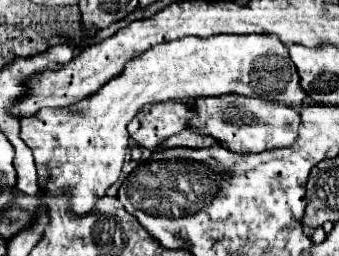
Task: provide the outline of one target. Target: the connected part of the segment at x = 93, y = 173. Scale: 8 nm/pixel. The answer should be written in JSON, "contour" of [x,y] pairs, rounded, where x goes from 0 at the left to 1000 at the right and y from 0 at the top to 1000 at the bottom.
{"contour":[[[628,137],[628,152],[522,152],[499,168],[475,168],[440,191],[416,230],[392,230],[381,262],[345,301],[333,301],[298,355],[221,402],[209,418],[150,426],[133,418],[97,457],[62,465],[62,543],[97,590],[115,730],[127,754],[168,762],[180,738],[209,738],[209,809],[221,840],[257,840],[280,816],[292,770],[351,699],[357,652],[369,637],[369,598],[381,582],[381,520],[375,480],[422,426],[422,410],[451,410],[469,395],[540,395],[558,379],[640,379],[658,363],[711,363],[711,371],[770,371],[776,387],[817,387],[853,402],[853,418],[888,418],[906,379],[894,340],[882,332],[876,270],[853,223],[847,176],[823,160],[817,137]]]}

